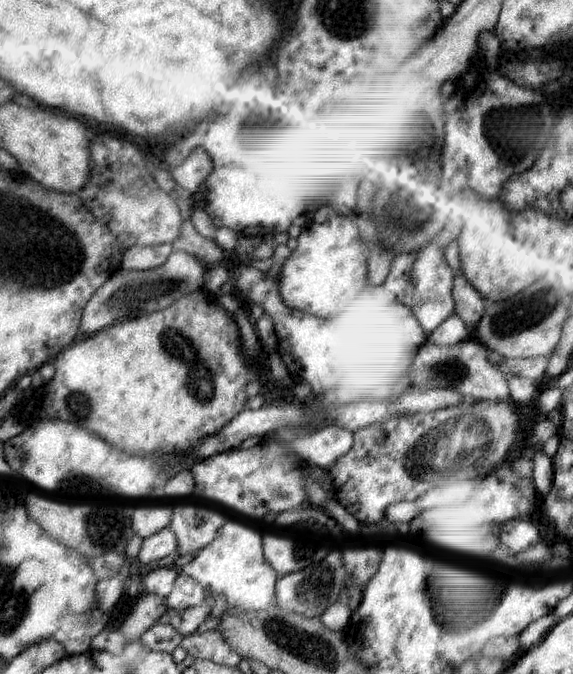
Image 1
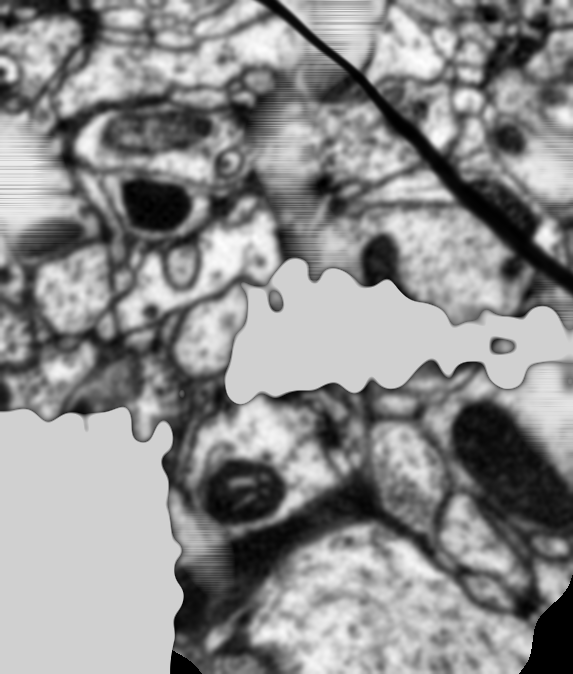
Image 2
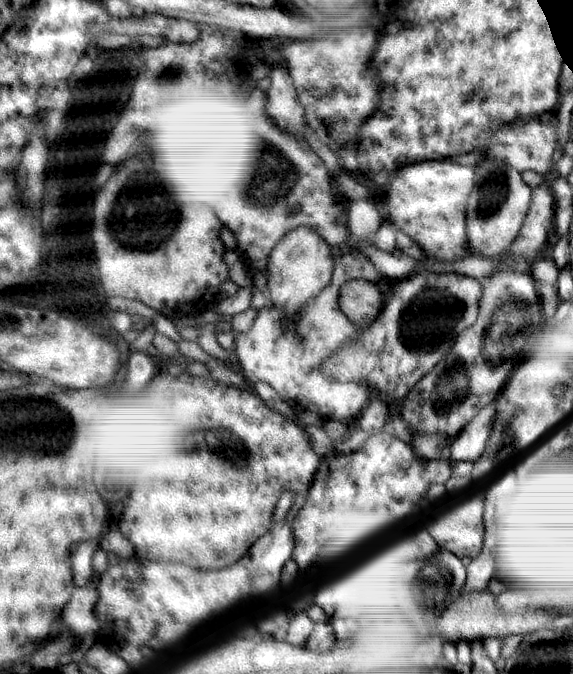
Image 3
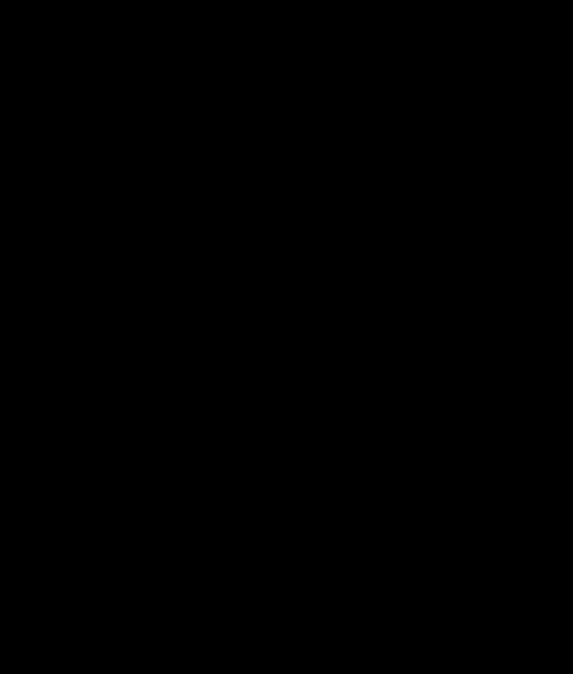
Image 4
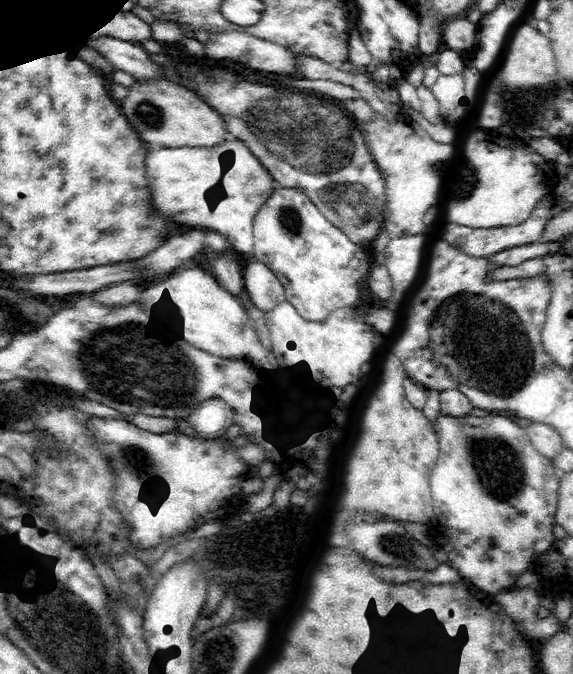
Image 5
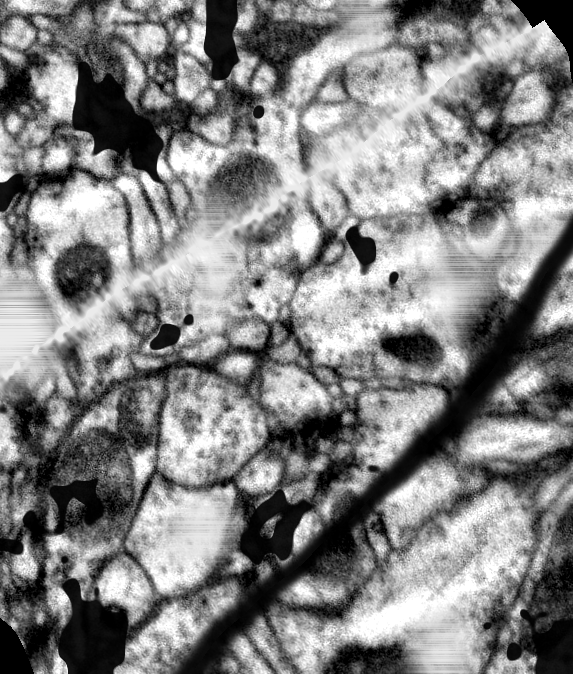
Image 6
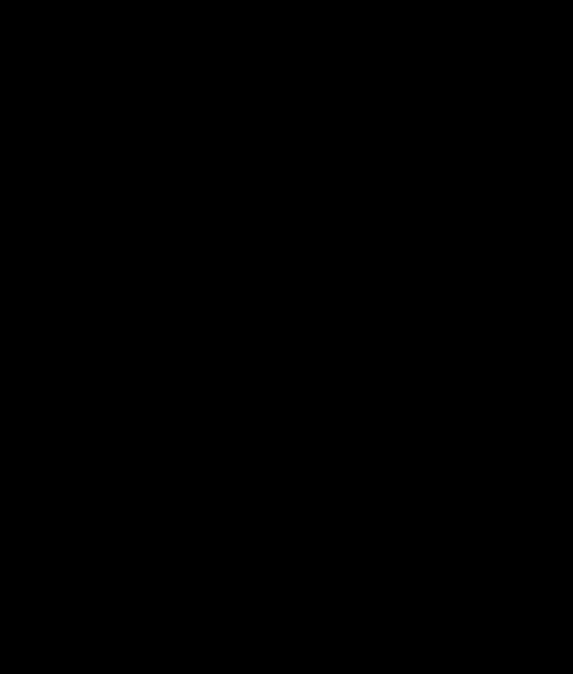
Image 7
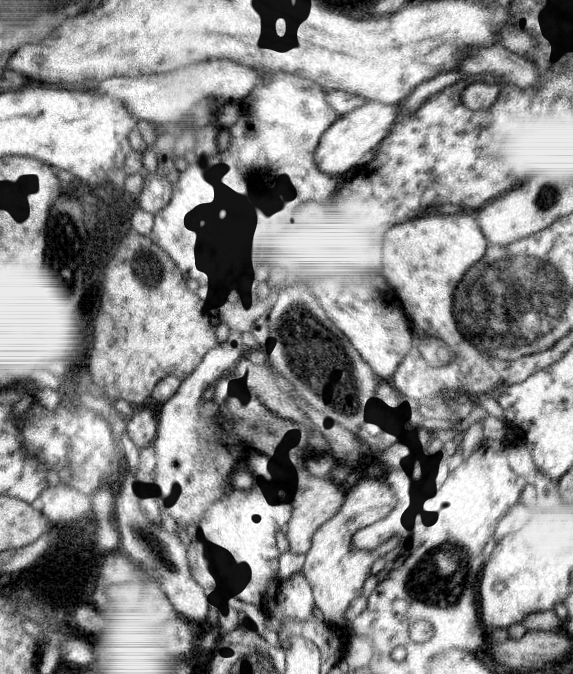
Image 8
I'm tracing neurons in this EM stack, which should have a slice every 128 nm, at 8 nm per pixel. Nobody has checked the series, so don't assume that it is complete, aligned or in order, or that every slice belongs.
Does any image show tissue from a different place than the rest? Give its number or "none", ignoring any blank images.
none

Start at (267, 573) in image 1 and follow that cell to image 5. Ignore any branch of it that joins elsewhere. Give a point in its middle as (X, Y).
(572, 289)

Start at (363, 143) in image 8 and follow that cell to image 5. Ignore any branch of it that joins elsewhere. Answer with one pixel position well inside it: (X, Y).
(191, 302)

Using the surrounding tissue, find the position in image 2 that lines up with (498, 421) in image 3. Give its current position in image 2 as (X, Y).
(187, 92)

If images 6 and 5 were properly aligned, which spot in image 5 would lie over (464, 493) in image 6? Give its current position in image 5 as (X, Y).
(141, 522)

